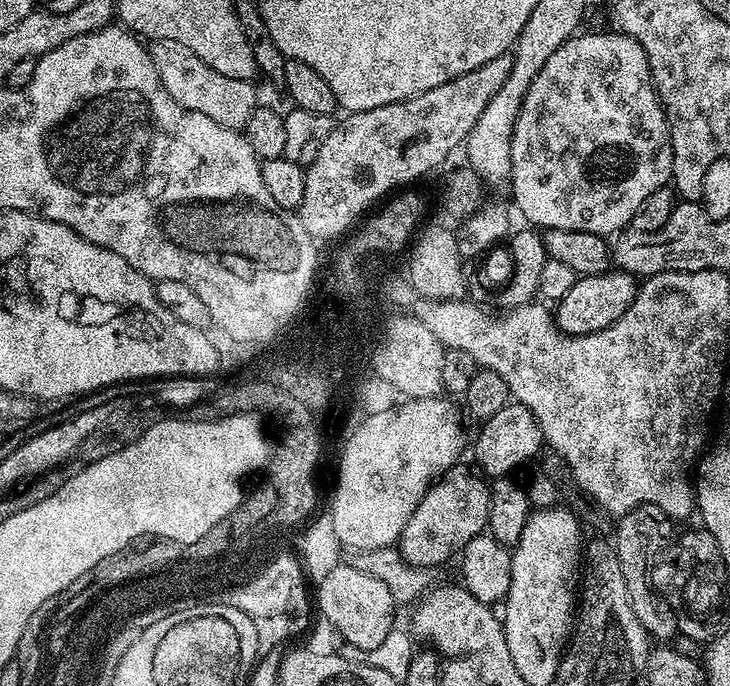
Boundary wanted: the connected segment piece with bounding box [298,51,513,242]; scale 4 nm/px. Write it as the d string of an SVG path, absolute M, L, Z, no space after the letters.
M507 51L450 82L436 86L434 90L370 111L351 112L341 123L339 121L320 143L305 171L306 187L298 215L306 232L320 242L340 235L343 237L374 206L374 202L379 203L396 189L409 185L406 183L440 165L454 147L463 145L478 115L510 76L512 65L513 56L511 51Z

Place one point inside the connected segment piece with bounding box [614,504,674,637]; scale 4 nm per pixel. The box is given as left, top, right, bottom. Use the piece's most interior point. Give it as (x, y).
(644, 527)

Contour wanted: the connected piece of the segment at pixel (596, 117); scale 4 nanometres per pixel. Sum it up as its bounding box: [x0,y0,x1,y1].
[510,32,672,238]

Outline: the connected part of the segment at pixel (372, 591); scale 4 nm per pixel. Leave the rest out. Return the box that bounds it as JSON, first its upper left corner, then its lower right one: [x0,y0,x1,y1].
[314,562,398,650]

